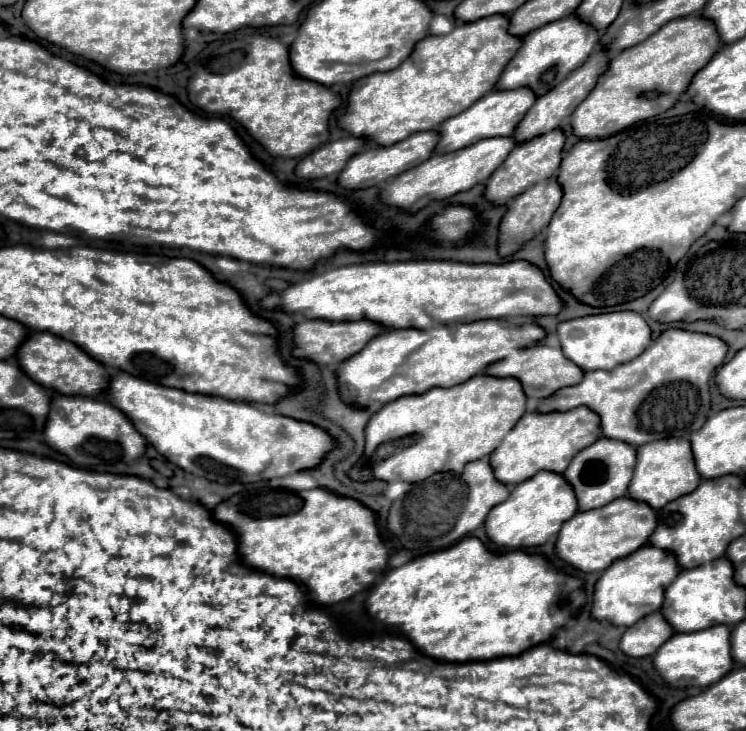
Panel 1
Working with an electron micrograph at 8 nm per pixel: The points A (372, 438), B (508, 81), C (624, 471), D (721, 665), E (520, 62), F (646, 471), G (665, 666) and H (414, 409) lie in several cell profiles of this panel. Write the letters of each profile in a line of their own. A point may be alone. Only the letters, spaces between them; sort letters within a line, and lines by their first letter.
A H
B E
C
D G
F

